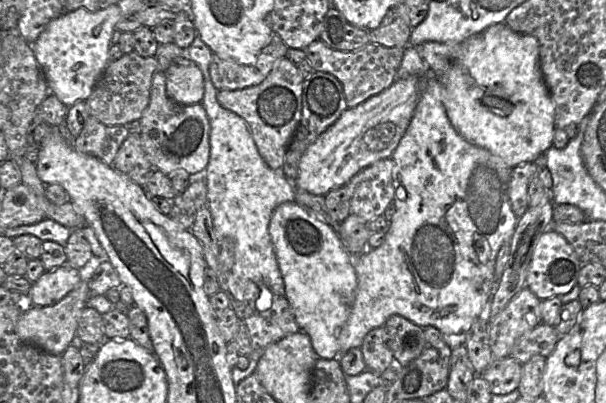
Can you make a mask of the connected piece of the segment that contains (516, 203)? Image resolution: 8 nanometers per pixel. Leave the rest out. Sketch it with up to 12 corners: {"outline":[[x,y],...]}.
{"outline":[[537,163],[512,168],[509,199],[520,218],[529,208],[528,185]]}

